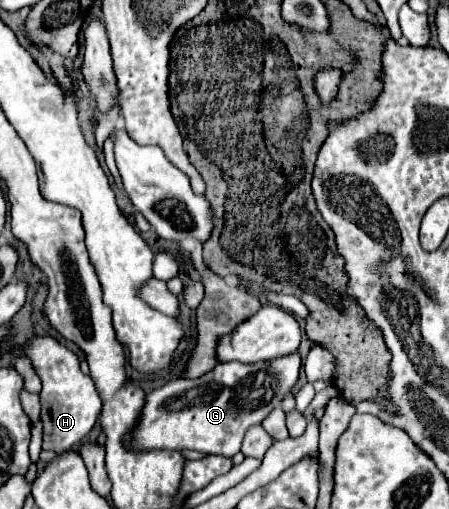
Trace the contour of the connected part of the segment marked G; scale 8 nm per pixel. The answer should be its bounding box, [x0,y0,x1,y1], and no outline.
[126,354,300,458]

